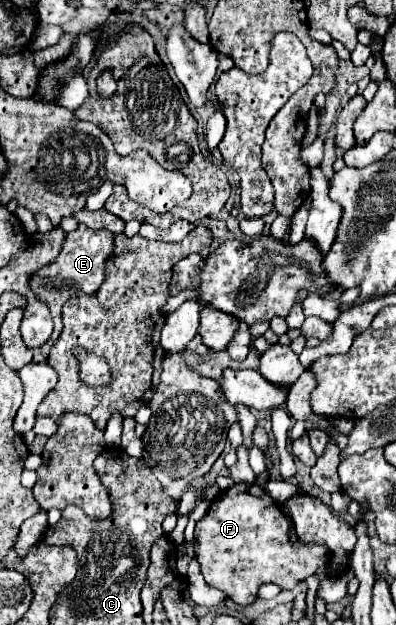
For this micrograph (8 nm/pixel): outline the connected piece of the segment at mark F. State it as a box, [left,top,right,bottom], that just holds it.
[196,483,328,605]

